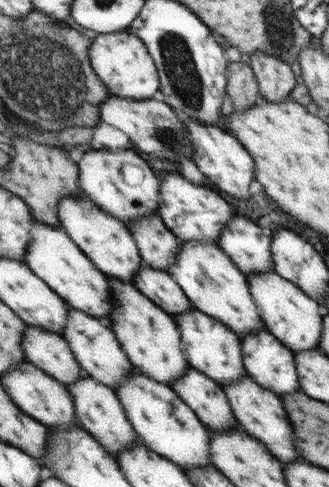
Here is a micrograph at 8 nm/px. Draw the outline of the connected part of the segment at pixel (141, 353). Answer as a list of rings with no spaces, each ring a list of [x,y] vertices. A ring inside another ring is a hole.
[[[110,277],[109,281],[110,293],[116,300],[110,312],[109,325],[117,334],[131,364],[153,377],[159,384],[171,386],[173,380],[184,375],[190,367],[181,347],[180,332],[173,316],[159,308],[133,282],[122,281],[119,277]]]

